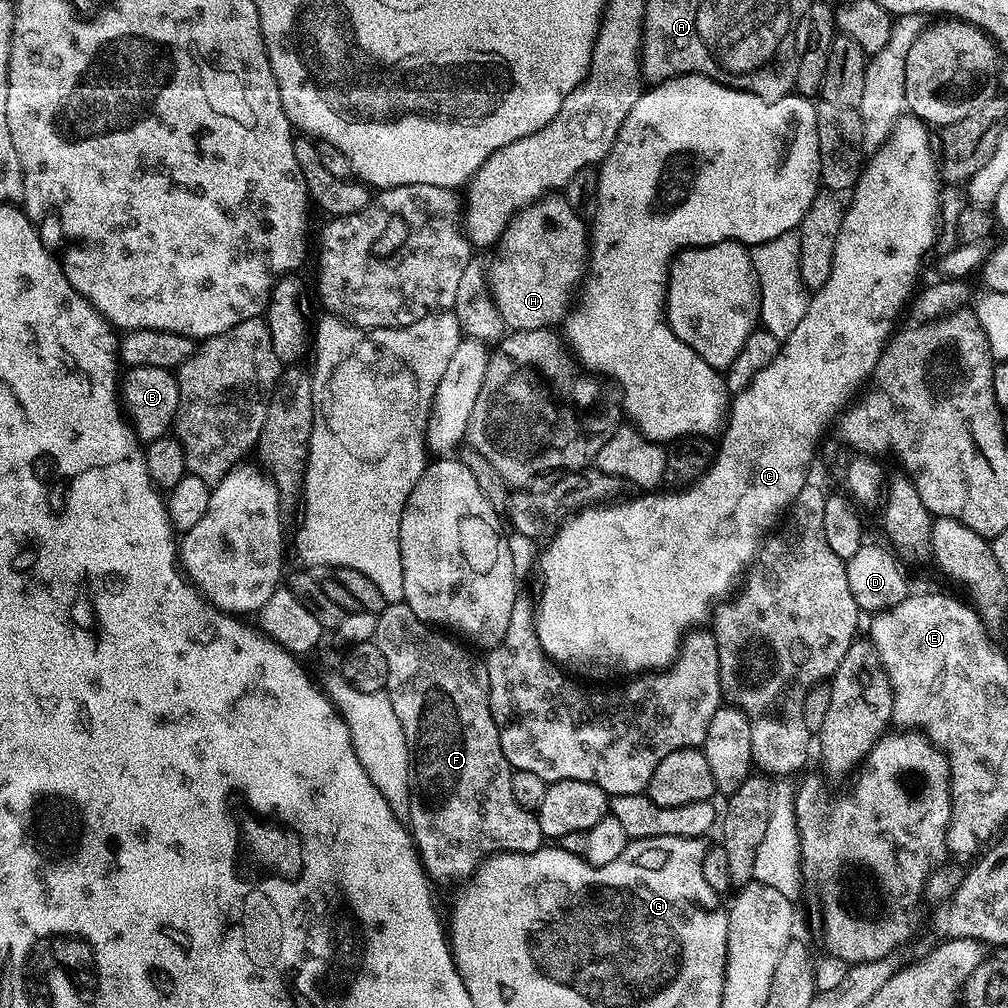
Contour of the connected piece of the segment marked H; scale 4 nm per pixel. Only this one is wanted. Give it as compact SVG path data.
M545 198L529 208L524 208L508 223L499 241L500 253L490 264L492 297L502 314L504 325L511 331L536 330L555 327L569 315L568 295L576 283L583 281L590 264L590 232L583 215L569 206L564 198Z

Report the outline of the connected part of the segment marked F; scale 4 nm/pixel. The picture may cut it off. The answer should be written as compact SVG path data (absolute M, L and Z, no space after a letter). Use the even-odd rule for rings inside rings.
M403 602L385 603L376 617L374 642L386 658L386 691L390 706L394 706L394 714L398 714L398 722L402 722L402 734L406 734L408 743L412 793L408 799L406 824L416 841L424 871L433 881L467 881L489 857L501 853L537 852L546 837L536 820L536 813L518 806L510 791L514 770L506 754L502 754L498 726L490 710L487 663L483 659L475 660L467 652L469 649L451 635L424 624Z

